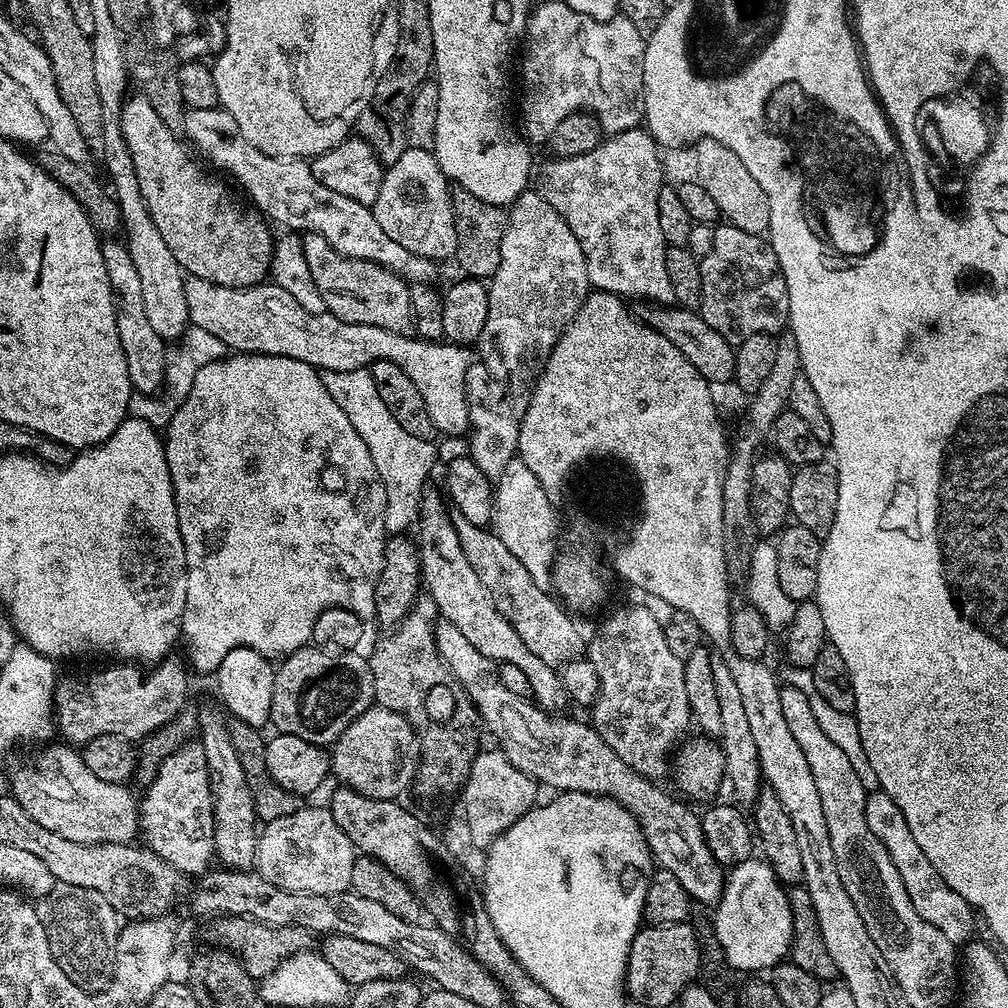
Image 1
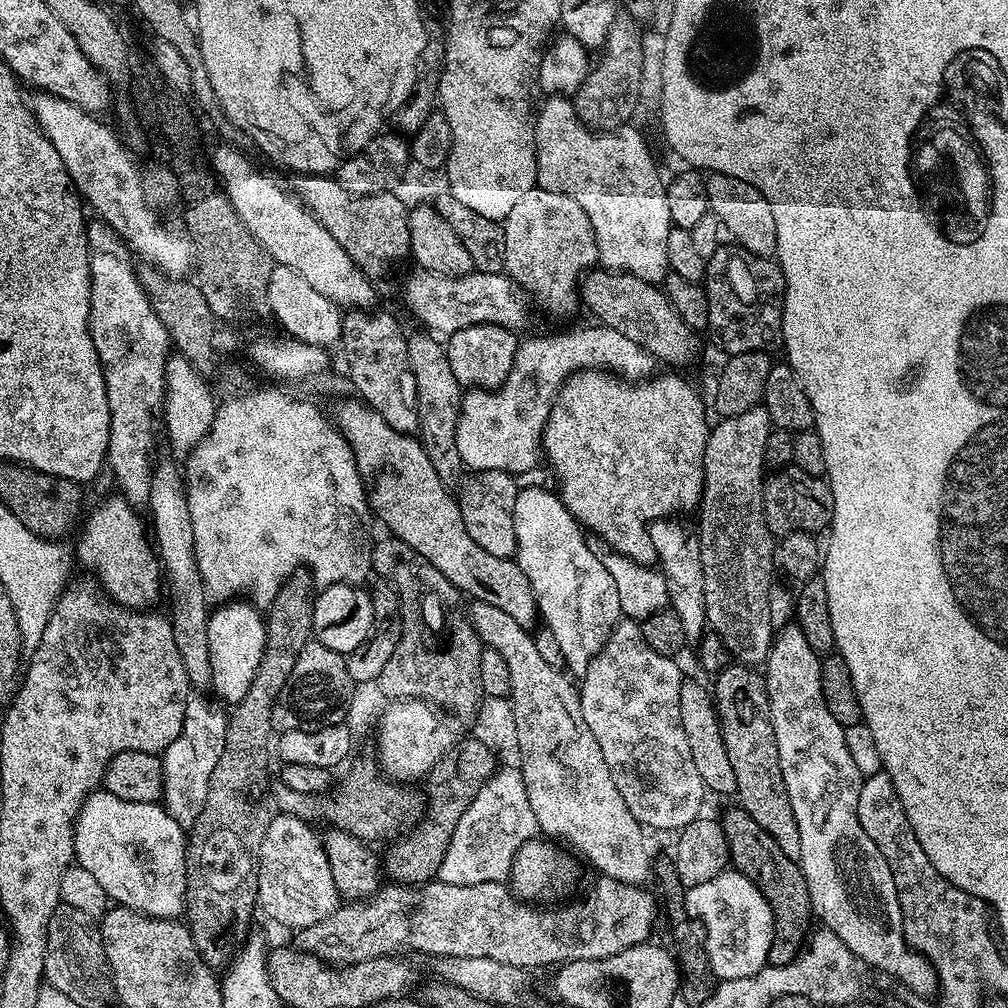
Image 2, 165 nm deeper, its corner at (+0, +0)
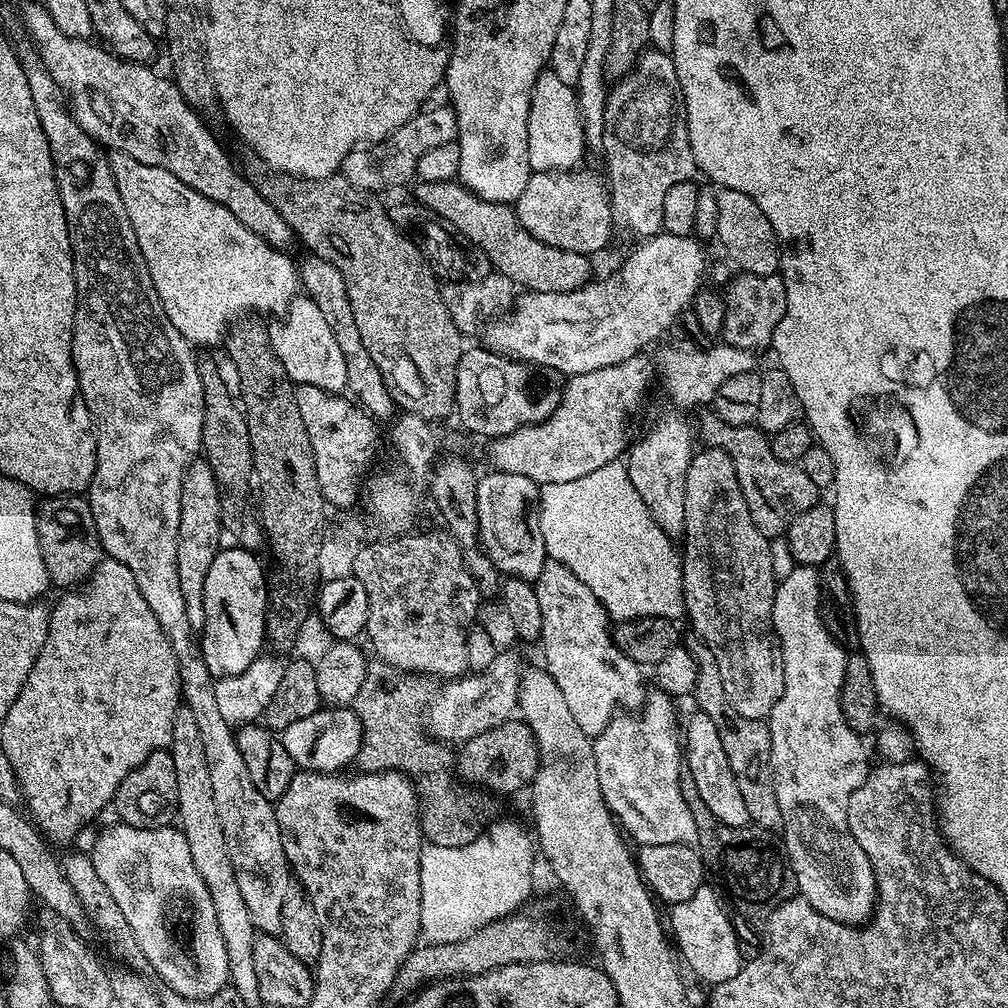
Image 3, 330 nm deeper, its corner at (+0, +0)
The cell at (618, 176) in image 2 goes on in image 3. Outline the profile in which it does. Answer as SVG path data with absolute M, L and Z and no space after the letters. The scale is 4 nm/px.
M550 70L540 72L534 82L534 90L530 98L530 118L528 119L528 149L532 171L567 172L575 169L579 165L576 163L584 156L584 139L586 139L586 133L584 122L580 119L580 101L576 98L575 87L562 82L562 78L558 78L558 74Z

